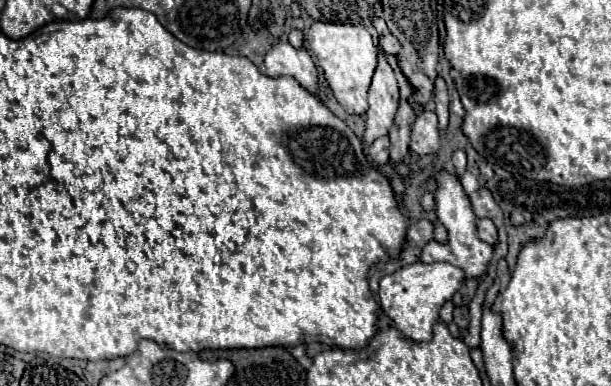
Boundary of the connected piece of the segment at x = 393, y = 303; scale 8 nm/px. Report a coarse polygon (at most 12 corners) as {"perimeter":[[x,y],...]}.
{"perimeter":[[413,263],[379,281],[381,311],[431,341],[439,307],[463,283],[449,263]]}

